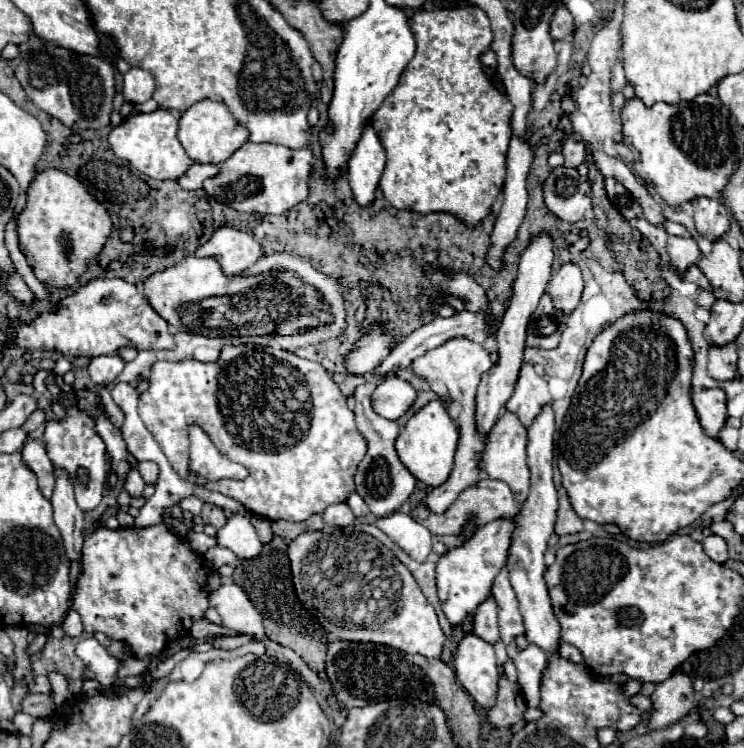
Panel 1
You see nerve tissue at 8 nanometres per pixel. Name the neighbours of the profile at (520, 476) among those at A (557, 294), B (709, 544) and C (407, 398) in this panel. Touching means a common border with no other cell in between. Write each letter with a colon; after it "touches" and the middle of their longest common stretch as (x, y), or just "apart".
A: apart
B: apart
C: apart

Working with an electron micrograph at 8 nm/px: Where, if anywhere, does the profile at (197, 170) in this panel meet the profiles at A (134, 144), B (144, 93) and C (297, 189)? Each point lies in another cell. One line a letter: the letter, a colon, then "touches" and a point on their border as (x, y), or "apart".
A: touches (184, 171)
B: apart
C: touches (209, 177)

